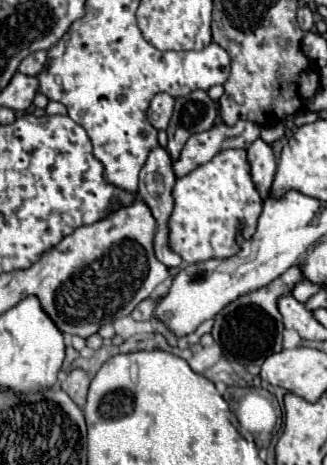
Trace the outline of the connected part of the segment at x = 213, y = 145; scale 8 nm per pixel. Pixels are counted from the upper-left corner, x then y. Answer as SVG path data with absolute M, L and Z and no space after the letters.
M238 121L236 125L216 123L206 133L190 137L182 149L182 157L172 163L176 177L182 177L210 161L222 149L248 149L260 137L260 125L254 121Z

